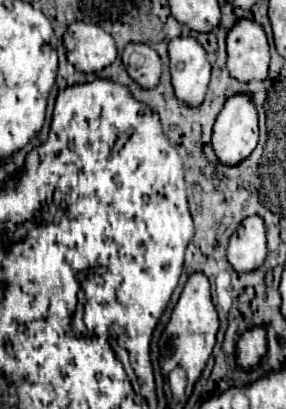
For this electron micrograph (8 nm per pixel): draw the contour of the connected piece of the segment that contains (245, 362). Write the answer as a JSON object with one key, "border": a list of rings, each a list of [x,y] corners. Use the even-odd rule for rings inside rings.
{"border":[[[264,325],[246,329],[236,341],[236,363],[244,371],[252,371],[268,353],[268,337]]]}

